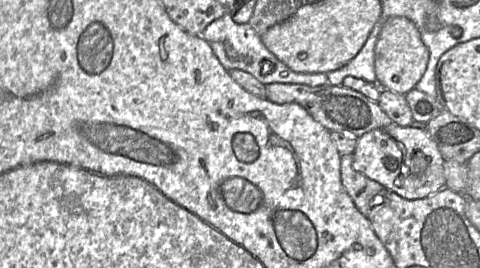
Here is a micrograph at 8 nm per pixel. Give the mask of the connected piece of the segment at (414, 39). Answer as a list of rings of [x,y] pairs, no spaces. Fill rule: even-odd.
[[[402,16],[390,17],[383,23],[375,46],[375,73],[381,89],[405,95],[415,88],[429,60],[429,50],[416,25]]]

